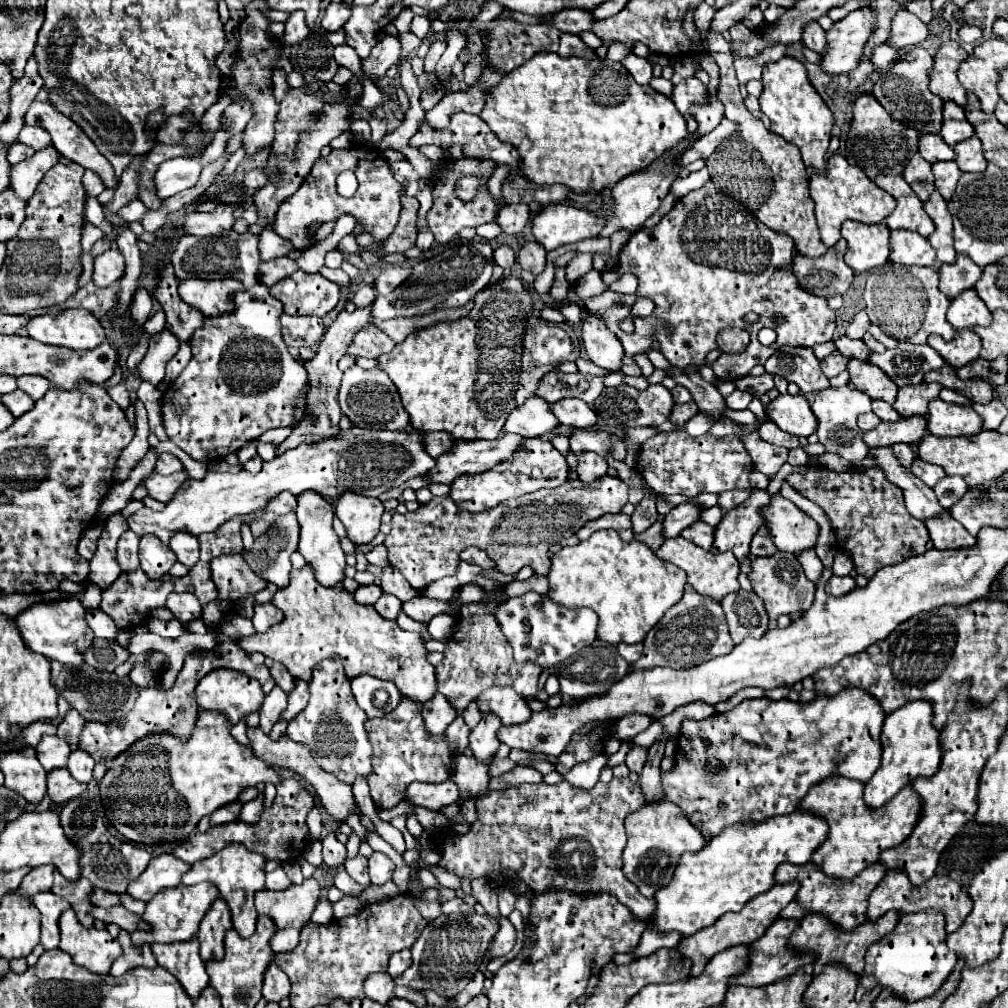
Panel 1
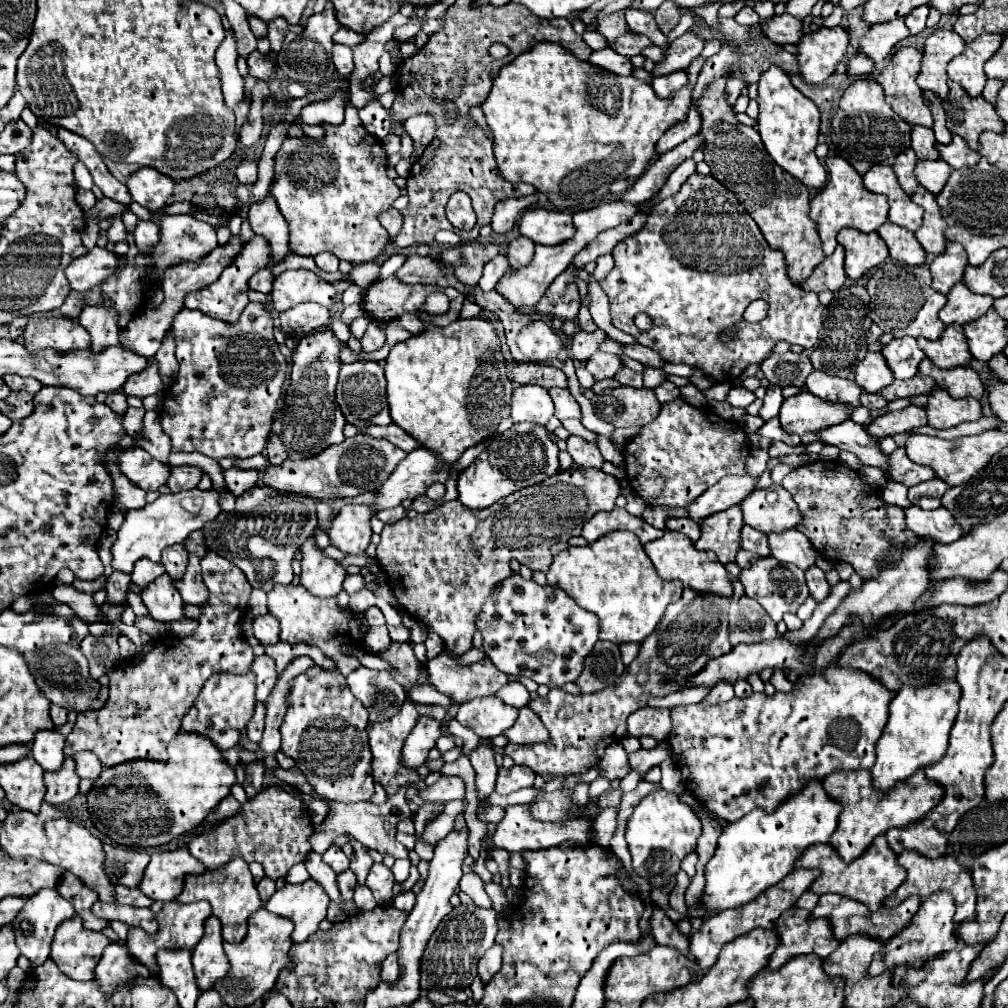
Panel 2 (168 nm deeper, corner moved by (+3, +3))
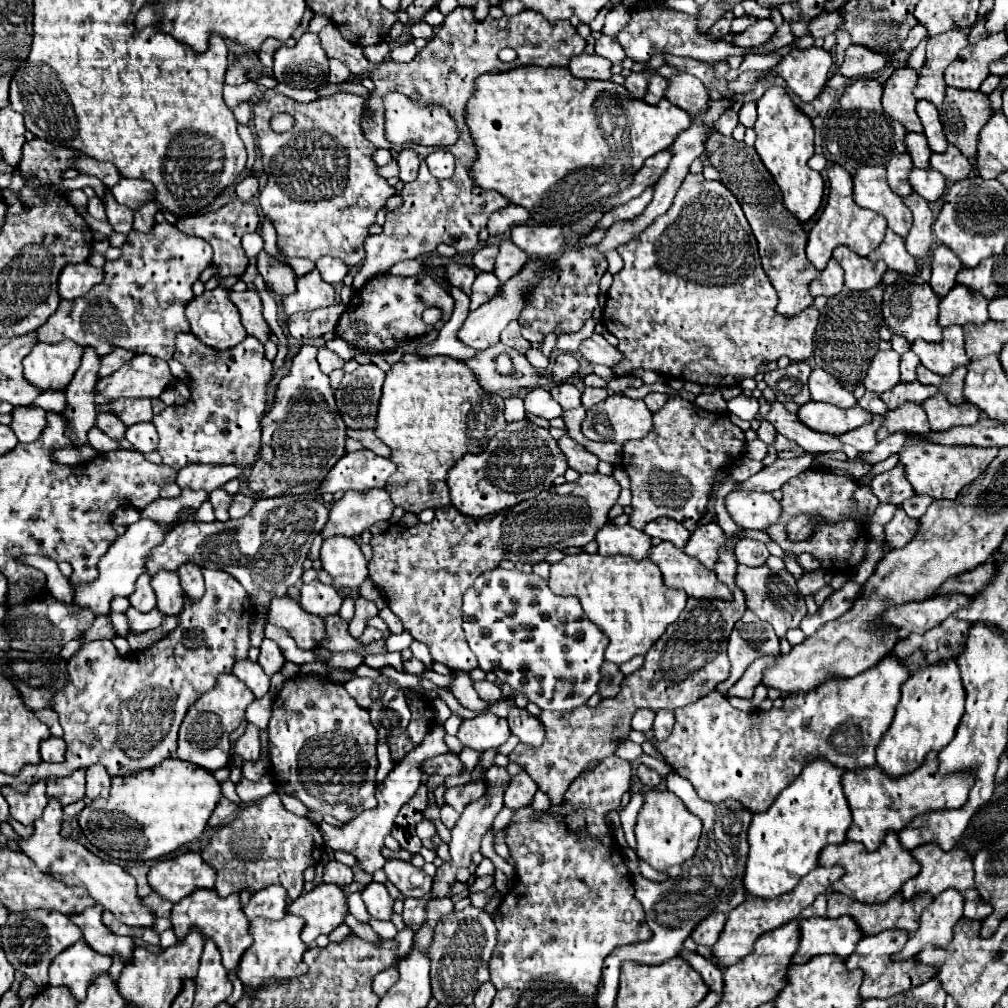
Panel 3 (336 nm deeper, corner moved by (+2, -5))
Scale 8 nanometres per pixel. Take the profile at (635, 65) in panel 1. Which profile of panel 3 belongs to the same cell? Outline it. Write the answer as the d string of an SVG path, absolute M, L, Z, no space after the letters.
M581 54L573 56L569 62L569 70L573 76L583 80L611 80L611 62L597 54Z

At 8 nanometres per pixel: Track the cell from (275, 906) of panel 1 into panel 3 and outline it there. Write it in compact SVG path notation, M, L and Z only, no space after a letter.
M319 884L311 892L303 892L287 906L287 914L301 916L305 926L301 940L309 946L317 936L331 934L347 914L347 900L341 888L335 884Z

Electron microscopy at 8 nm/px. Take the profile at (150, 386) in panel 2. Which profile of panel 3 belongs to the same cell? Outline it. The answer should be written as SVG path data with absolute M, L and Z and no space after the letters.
M137 398L137 400L115 400L109 404L109 410L115 412L125 426L133 426L137 422L149 422L153 418L151 414L151 400L149 398Z

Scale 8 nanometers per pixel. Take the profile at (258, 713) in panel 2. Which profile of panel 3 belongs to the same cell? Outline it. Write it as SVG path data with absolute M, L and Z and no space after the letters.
M247 724L247 730L245 730L245 734L237 740L233 752L239 754L239 756L243 756L245 760L257 760L257 758L259 758L261 740L259 740L259 728L257 728L255 724Z

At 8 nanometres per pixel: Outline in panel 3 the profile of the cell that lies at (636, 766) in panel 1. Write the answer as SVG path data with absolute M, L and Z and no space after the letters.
M639 764L639 768L637 768L637 778L639 778L645 786L649 786L649 788L653 788L653 786L657 786L657 784L661 782L661 776L659 776L655 770L651 770L651 768L643 766L643 764Z

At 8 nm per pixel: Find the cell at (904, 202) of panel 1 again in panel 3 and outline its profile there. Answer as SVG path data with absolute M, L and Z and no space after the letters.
M861 166L853 176L853 196L861 208L879 212L887 218L887 224L899 236L907 236L913 226L911 212L887 184L887 172L883 166Z

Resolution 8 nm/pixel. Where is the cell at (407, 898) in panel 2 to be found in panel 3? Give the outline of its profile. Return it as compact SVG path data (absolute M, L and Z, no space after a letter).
M406 926L402 931L397 932L395 936L395 940L397 940L397 944L399 944L399 952L397 952L397 958L399 956L405 956L405 952L411 948L411 944L413 944L413 930Z

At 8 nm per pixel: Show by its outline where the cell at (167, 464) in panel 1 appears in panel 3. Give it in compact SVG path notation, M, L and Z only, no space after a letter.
M141 422L141 424L133 424L127 428L127 434L125 438L133 444L133 448L141 454L149 454L149 452L155 452L157 450L157 442L159 442L159 436L157 436L157 430L151 422Z

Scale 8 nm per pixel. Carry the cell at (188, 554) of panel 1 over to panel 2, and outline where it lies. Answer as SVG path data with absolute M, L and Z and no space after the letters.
M174 544L162 552L160 564L166 568L166 574L172 580L180 580L186 572L186 566L188 566L188 552L184 550L184 546Z

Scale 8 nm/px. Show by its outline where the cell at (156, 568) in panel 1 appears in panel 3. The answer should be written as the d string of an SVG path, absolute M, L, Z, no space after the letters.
M141 574L135 582L135 592L129 596L131 606L135 606L141 612L149 612L155 608L157 604L157 596L151 588L151 576L149 574Z

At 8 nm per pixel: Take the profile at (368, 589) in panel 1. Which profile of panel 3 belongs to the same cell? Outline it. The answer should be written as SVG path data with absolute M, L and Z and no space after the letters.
M359 596L359 598L355 600L355 614L353 614L351 622L349 622L349 632L351 632L355 638L359 638L359 636L363 634L367 622L369 622L369 618L371 618L371 616L377 616L377 612L379 612L379 610L377 610L375 602L365 600L363 596Z

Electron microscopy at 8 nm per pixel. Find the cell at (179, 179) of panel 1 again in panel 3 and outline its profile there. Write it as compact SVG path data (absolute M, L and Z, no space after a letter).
M121 178L113 188L111 188L115 200L123 206L129 206L131 210L137 210L141 204L155 200L155 190L153 184L147 180L129 180Z

